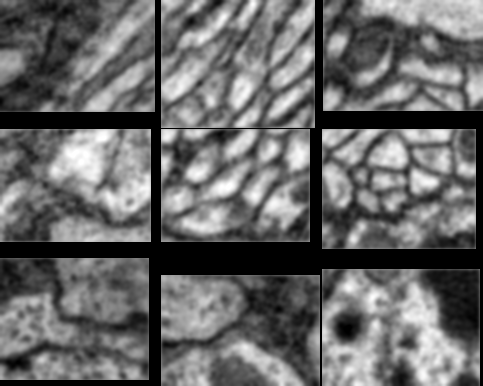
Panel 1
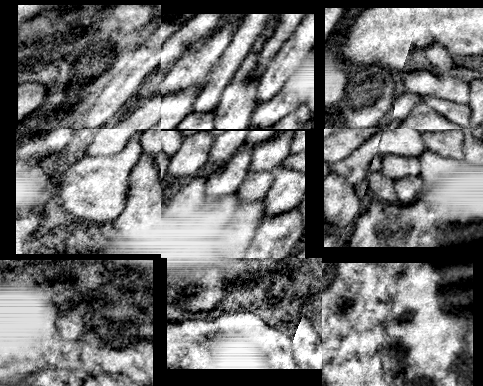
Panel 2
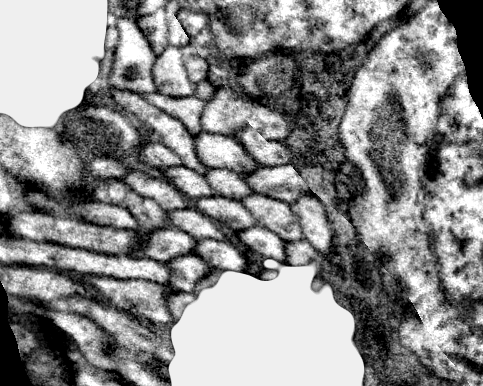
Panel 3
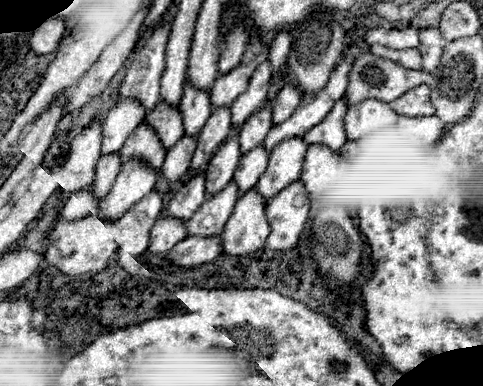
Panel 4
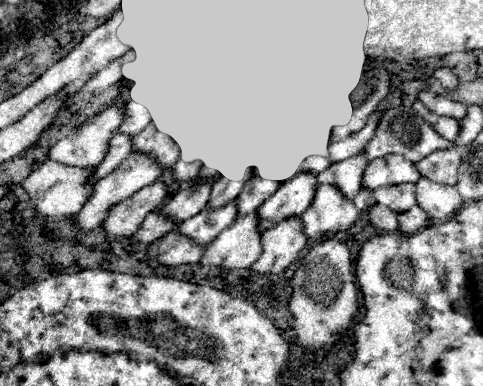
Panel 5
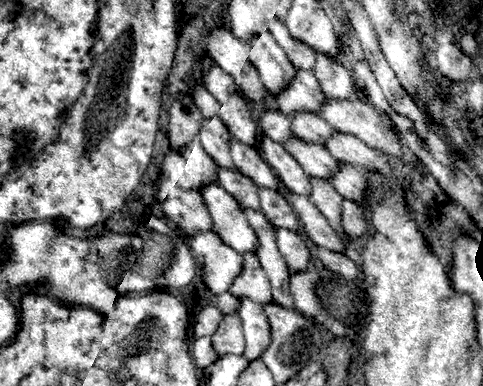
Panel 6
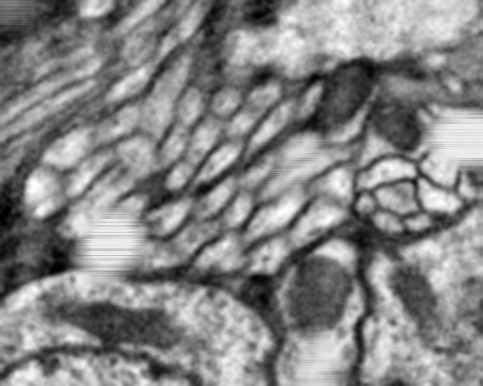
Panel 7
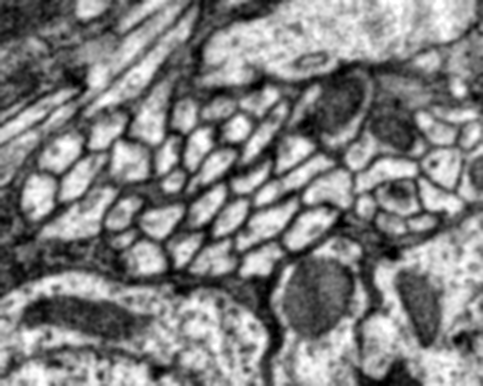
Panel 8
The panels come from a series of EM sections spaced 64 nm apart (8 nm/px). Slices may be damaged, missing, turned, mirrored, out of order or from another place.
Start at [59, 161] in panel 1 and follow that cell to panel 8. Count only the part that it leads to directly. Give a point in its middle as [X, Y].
[38, 200]

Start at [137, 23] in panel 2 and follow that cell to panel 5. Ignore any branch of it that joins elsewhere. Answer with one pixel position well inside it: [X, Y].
[108, 0]

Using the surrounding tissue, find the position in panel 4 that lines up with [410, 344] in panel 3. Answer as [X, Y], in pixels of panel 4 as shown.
[98, 348]

